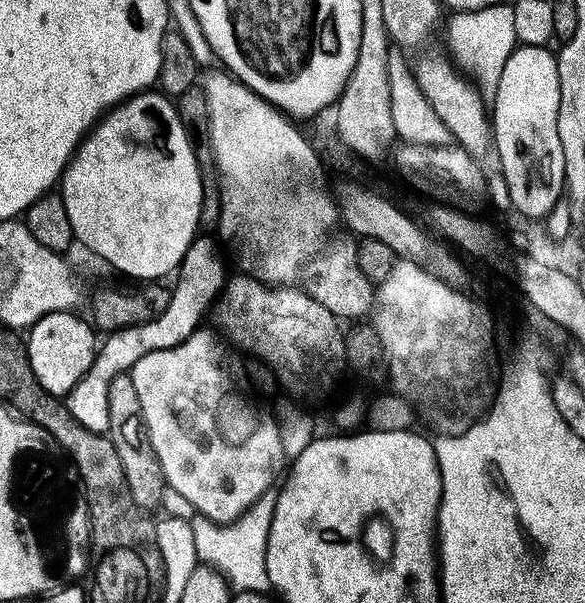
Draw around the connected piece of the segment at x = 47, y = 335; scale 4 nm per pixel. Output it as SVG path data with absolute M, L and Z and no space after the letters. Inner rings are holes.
M68 311L66 313L45 315L39 321L36 321L34 325L30 326L29 332L25 337L27 362L31 365L31 370L37 379L37 383L41 383L41 387L45 387L45 391L51 396L60 399L66 398L74 385L89 371L97 350L97 339L95 341L96 330L84 318L83 322L77 314L78 312Z

